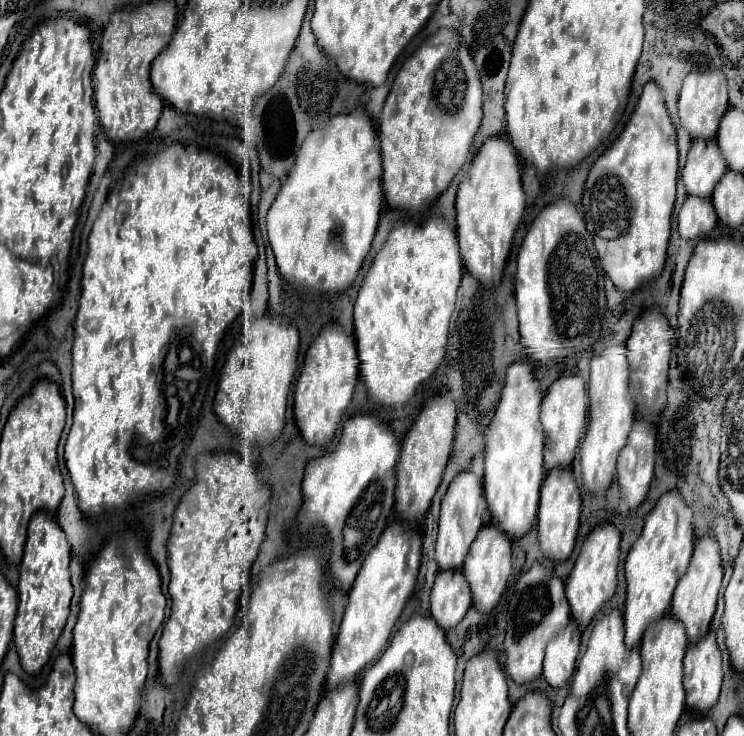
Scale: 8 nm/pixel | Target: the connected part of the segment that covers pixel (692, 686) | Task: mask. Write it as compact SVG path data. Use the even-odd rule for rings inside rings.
M710 628L708 634L698 640L696 644L688 646L684 656L684 690L686 690L686 704L692 710L706 712L716 704L722 686L722 654L716 644L716 632Z

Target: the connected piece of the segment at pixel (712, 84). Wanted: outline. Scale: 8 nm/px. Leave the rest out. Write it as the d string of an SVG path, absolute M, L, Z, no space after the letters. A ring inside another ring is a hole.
M700 70L690 72L684 78L680 100L678 100L678 112L680 112L680 124L684 130L690 132L692 138L714 138L718 132L720 118L728 110L728 90L726 90L726 78L720 70Z

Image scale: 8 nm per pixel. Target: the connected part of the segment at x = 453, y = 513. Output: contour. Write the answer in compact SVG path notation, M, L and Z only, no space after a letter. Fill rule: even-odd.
M460 472L448 486L438 518L438 540L436 540L436 562L440 570L462 568L464 558L470 550L472 540L476 538L478 530L482 528L482 516L486 512L486 500L480 480L470 472Z

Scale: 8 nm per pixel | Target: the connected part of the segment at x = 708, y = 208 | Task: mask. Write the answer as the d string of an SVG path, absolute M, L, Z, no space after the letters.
M688 196L678 214L678 232L684 240L698 240L716 226L716 212L708 198Z

